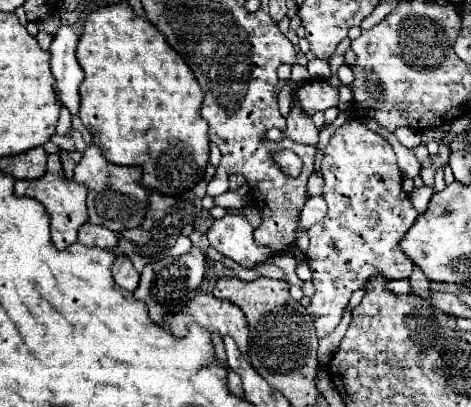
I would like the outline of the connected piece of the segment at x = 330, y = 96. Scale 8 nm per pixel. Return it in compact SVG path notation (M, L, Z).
M309 80L295 92L299 106L303 114L313 116L319 110L327 110L331 106L337 106L339 102L339 90L333 88L327 80Z

